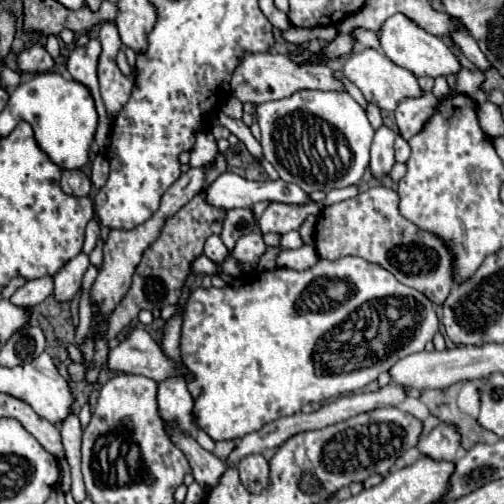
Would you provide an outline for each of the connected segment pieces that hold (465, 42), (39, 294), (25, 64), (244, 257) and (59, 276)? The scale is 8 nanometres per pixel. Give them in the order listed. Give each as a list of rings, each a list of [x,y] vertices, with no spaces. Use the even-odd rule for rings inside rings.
[[[457,30],[457,32],[453,32],[451,38],[453,38],[453,42],[461,48],[463,56],[465,56],[469,62],[473,62],[479,70],[489,70],[489,68],[491,68],[487,56],[479,50],[477,42],[475,42],[465,30]]]
[[[43,276],[37,280],[27,280],[9,300],[17,306],[35,306],[41,304],[47,296],[53,294],[53,276]]]
[[[33,44],[19,54],[19,68],[23,72],[47,72],[53,68],[51,54],[41,44]]]
[[[255,230],[237,240],[237,246],[231,252],[231,256],[235,256],[245,270],[253,270],[257,266],[259,258],[265,254],[265,250],[267,250],[267,246],[263,242],[263,234],[259,230]]]
[[[85,252],[77,254],[71,262],[67,262],[57,274],[55,274],[55,296],[59,300],[71,300],[81,290],[81,278],[85,270],[89,268],[89,258]]]

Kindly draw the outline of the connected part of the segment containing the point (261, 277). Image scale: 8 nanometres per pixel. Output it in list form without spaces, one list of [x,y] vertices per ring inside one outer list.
[[[343,256],[337,260],[317,260],[307,270],[291,270],[291,268],[273,268],[267,272],[255,272],[255,274],[245,274],[239,278],[233,278],[223,290],[219,288],[195,288],[189,294],[189,302],[183,314],[183,324],[181,324],[181,340],[179,340],[179,352],[183,364],[189,368],[195,378],[189,380],[189,392],[195,398],[195,416],[197,416],[197,426],[203,428],[213,440],[233,440],[241,438],[249,432],[257,432],[263,424],[273,422],[283,416],[291,416],[301,410],[303,404],[309,402],[323,402],[337,398],[341,394],[349,394],[355,390],[365,388],[369,382],[375,382],[381,372],[387,372],[395,362],[401,358],[421,352],[425,344],[435,336],[439,330],[439,318],[433,310],[433,304],[427,296],[417,292],[415,288],[409,288],[401,284],[391,272],[385,272],[381,264],[373,264],[355,256]]]

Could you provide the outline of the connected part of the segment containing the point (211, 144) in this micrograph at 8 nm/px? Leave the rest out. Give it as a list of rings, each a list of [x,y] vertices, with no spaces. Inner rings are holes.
[[[205,130],[205,132],[197,132],[197,140],[195,140],[195,146],[191,148],[191,160],[189,164],[193,168],[197,166],[203,166],[207,162],[211,162],[215,156],[217,156],[217,140],[213,136],[211,130]]]

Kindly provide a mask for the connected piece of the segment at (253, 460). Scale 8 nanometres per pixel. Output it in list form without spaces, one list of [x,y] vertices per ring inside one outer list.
[[[261,454],[245,456],[245,460],[239,460],[237,464],[241,484],[253,492],[259,494],[269,486],[269,462]]]

